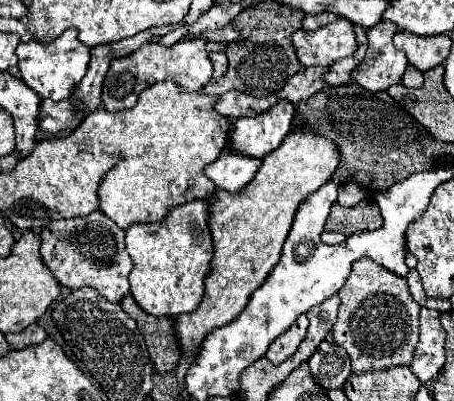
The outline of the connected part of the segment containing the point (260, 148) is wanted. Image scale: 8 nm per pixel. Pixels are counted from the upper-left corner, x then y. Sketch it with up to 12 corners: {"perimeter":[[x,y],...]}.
{"perimeter":[[288,100],[238,118],[234,152],[264,158],[290,132]]}

